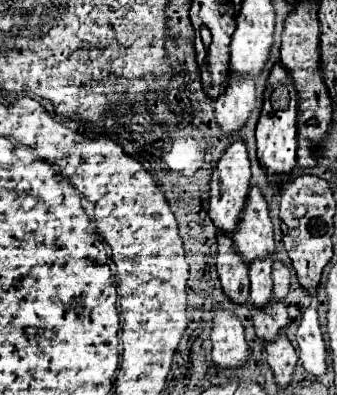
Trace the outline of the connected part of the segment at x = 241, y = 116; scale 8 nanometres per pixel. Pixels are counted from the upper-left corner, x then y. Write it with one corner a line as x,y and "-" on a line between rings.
230,72
226,94
222,94
214,102
220,132
224,136
238,134
246,126
254,108
256,108
256,88
252,80
250,78
240,80
234,72

